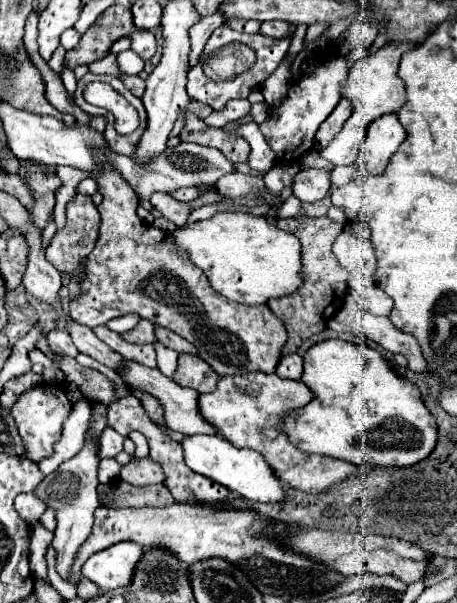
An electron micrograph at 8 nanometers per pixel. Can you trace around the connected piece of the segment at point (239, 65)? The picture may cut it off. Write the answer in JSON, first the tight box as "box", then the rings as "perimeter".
{"box":[202,42,256,80],"perimeter":[[[232,42],[222,50],[216,50],[208,56],[202,64],[204,74],[210,80],[232,80],[232,76],[240,76],[242,72],[250,70],[256,62],[256,52],[240,42]]]}

